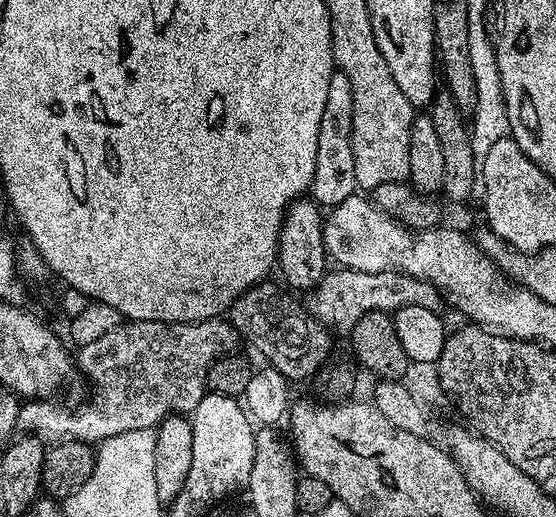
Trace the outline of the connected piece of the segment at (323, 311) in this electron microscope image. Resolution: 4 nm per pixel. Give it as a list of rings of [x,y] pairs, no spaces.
[[[346,268],[333,270],[324,273],[323,278],[315,285],[315,289],[310,291],[311,310],[309,309],[309,314],[320,327],[331,332],[336,330],[342,336],[353,329],[357,320],[365,316],[365,312],[374,310],[394,312],[399,309],[401,300],[417,306],[438,307],[438,296],[440,295],[428,283],[421,282],[418,278],[410,278],[407,274],[400,274],[393,270],[382,270],[381,272],[361,272]]]

